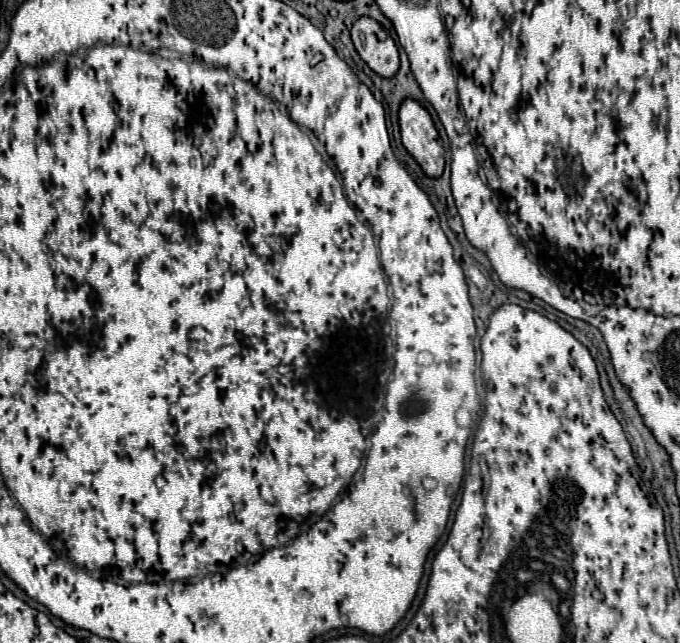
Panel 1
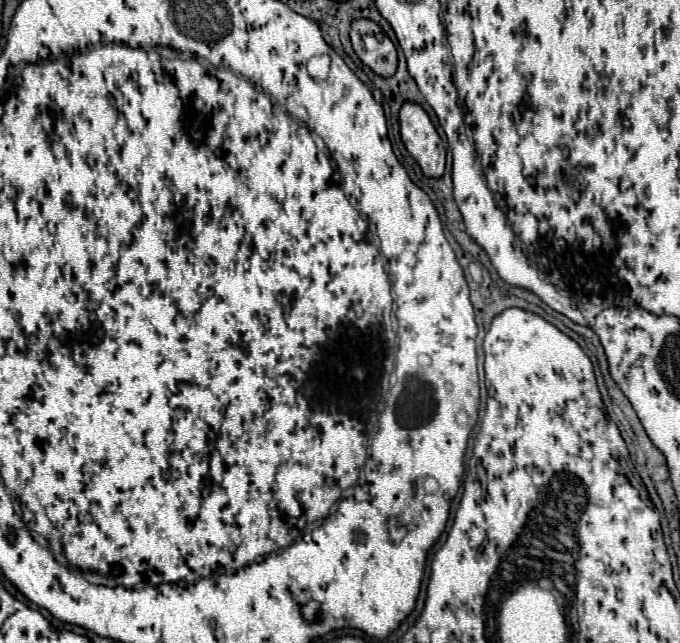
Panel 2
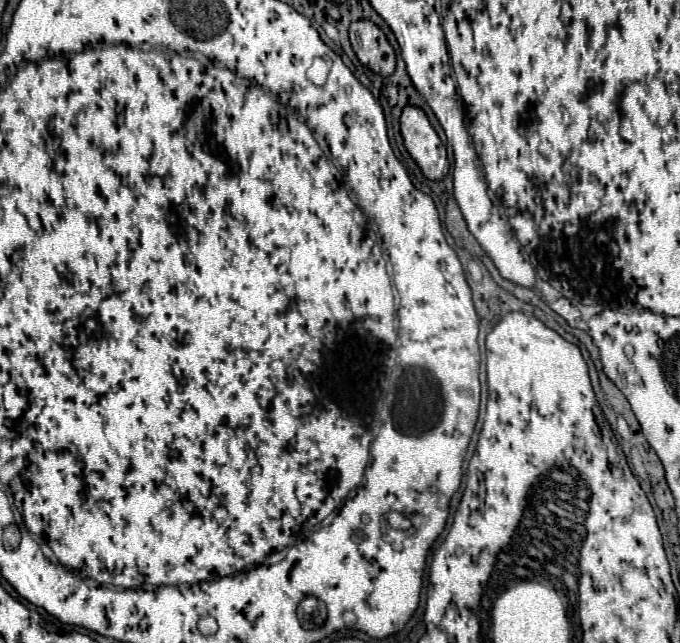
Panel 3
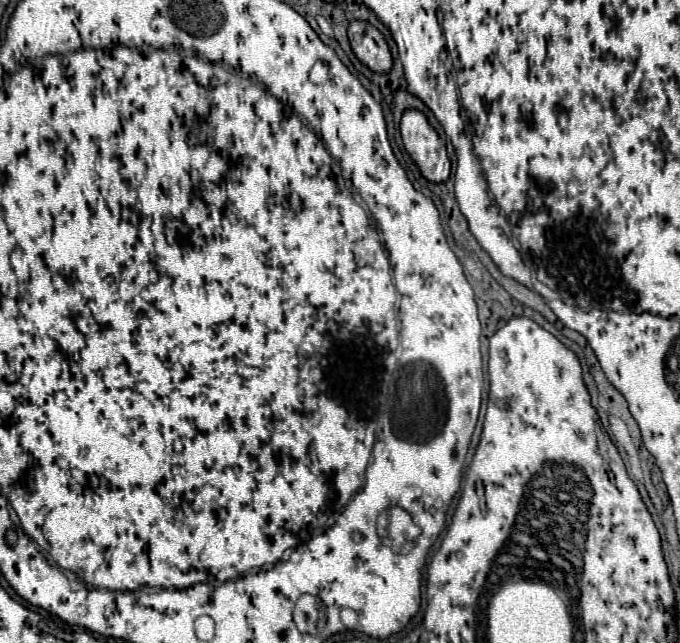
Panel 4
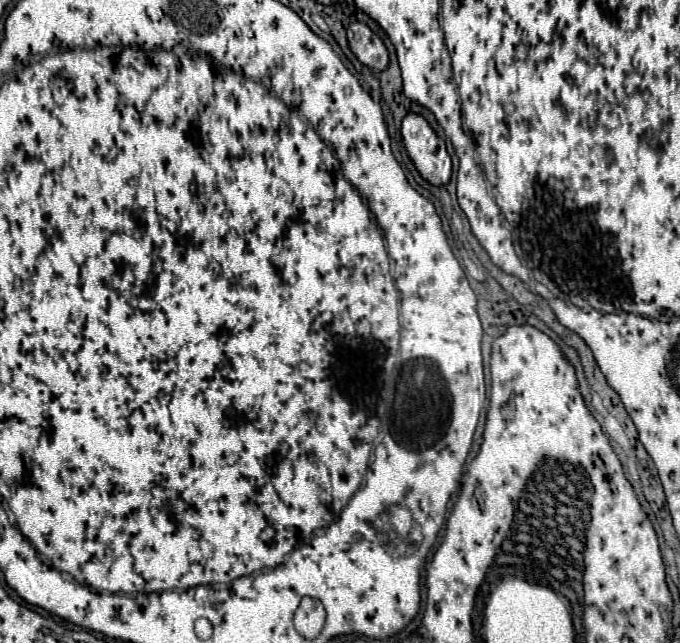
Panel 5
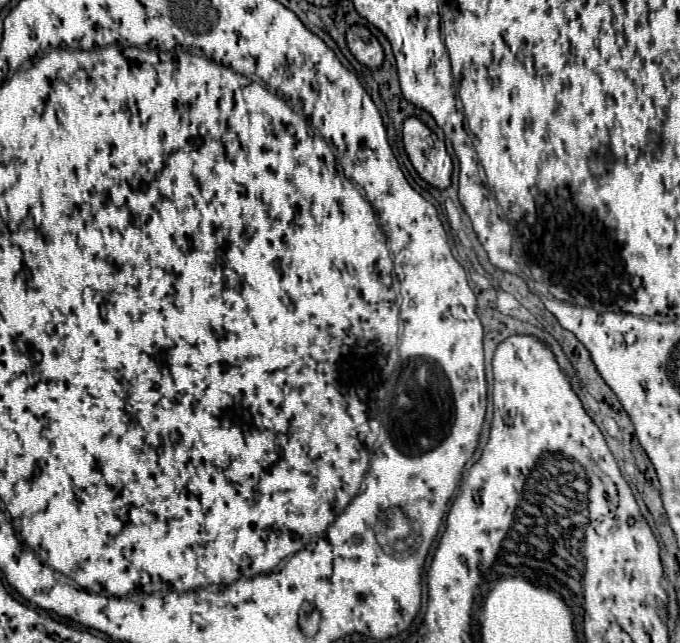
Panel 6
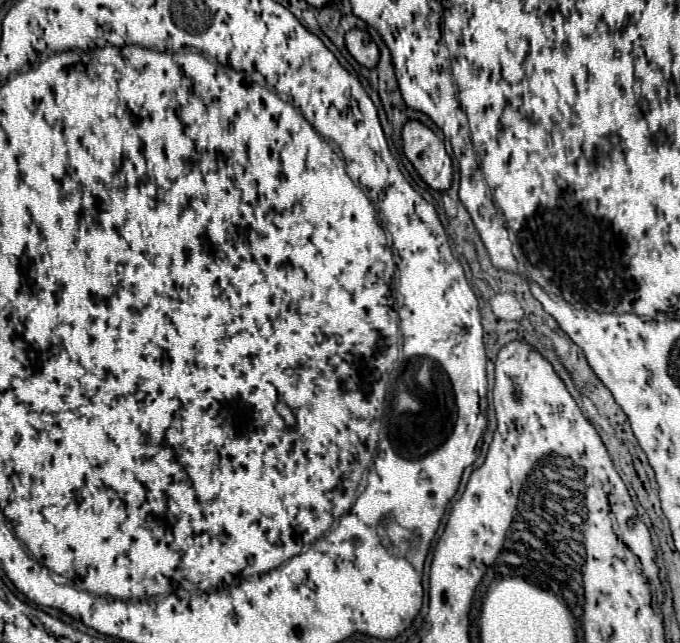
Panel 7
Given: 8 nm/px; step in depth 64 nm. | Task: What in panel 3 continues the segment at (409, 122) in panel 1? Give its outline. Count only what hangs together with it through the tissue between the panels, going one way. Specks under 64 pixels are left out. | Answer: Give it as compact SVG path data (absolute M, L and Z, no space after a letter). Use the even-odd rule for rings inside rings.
M406 106L400 116L400 128L404 146L416 164L422 168L428 180L442 180L448 174L446 148L442 146L436 130L430 126L426 114L420 108Z

